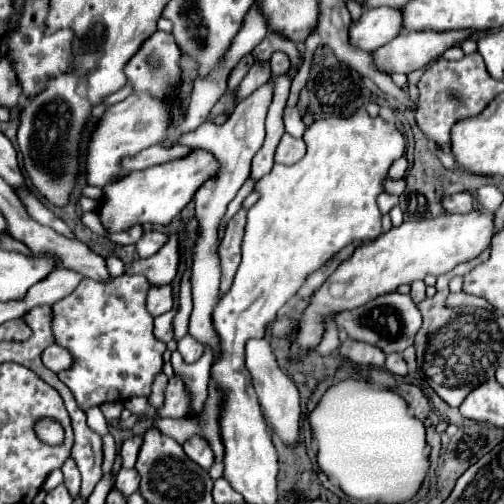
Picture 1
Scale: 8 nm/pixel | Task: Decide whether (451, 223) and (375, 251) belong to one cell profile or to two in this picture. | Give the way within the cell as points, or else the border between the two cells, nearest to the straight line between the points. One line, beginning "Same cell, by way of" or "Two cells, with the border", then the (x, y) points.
Same cell, by way of (432, 246), (379, 247)

